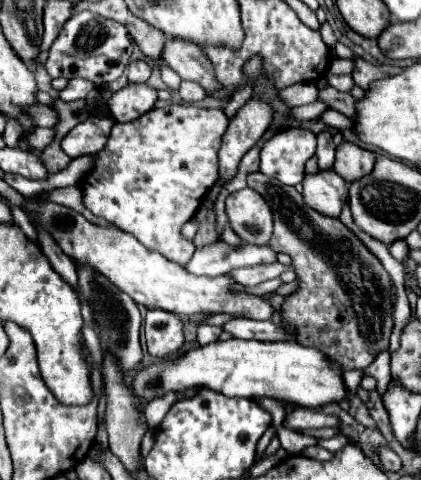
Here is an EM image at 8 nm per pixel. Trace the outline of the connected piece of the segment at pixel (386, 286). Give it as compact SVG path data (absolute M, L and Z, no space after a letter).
M254 172L248 176L248 186L264 196L274 214L274 234L270 248L274 252L284 252L292 258L292 266L298 280L298 290L284 298L280 318L284 326L292 326L296 332L296 342L302 346L318 348L328 360L338 364L342 370L364 370L374 358L388 350L388 340L392 332L392 280L380 260L360 242L360 238L348 230L338 218L320 216L304 204L300 192L294 186L284 186L278 180Z

